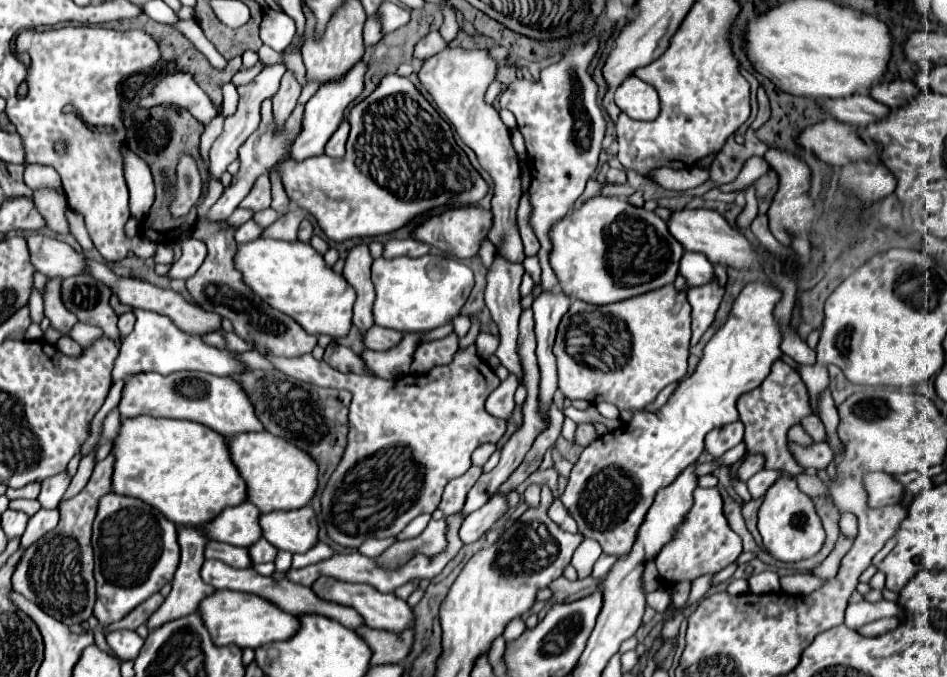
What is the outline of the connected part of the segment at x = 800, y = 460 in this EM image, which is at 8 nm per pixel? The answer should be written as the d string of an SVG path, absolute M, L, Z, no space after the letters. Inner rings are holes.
M788 441L788 451L792 453L792 457L796 459L798 465L806 467L814 467L816 471L826 471L826 467L830 465L834 453L830 451L828 443L814 443L812 447L800 447L794 441Z

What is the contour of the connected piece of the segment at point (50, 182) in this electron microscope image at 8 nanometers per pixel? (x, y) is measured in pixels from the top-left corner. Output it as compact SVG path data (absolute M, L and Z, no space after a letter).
M28 163L26 165L26 171L24 171L24 183L30 189L38 189L38 187L58 187L58 189L62 189L60 175L50 165Z

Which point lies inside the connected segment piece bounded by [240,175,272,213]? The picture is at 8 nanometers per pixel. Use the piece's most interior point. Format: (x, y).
(259, 198)

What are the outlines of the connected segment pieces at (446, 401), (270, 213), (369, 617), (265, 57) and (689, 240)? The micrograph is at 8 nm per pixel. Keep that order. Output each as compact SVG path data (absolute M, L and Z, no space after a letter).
M470 345L466 349L460 349L454 357L454 361L450 365L442 365L442 367L434 367L430 373L426 375L418 375L414 379L414 375L404 375L400 379L392 379L392 381L386 381L386 379L376 379L376 377L370 377L370 375L354 375L354 373L340 373L336 369L332 369L326 361L316 361L312 355L302 355L302 357L296 357L296 359L278 359L278 357L270 357L270 355L264 355L268 357L282 373L294 377L294 379L300 379L300 381L306 381L306 383L312 383L312 385L318 385L318 387L336 387L336 389L348 389L354 396L354 406L350 406L349 411L349 427L350 435L348 435L348 445L346 445L346 451L344 451L344 457L338 465L338 469L332 473L324 493L322 493L322 515L324 515L324 523L326 523L326 529L328 529L328 535L334 543L342 545L342 547L360 547L368 537L376 537L376 539L384 539L384 537L390 537L390 535L398 535L414 517L422 515L422 513L434 513L438 509L438 503L440 503L440 497L442 497L442 491L446 487L448 481L452 481L454 477L458 475L464 475L468 469L470 469L470 455L476 447L484 445L484 443L498 443L502 439L502 435L506 433L506 421L504 419L498 419L494 415L490 415L486 409L484 409L484 401L488 397L490 391L494 391L500 383L500 379L490 371L490 367L482 361L482 371L480 371L480 357L476 355L476 345Z
M272 208L257 212L253 216L253 220L263 228L270 226L278 218L279 214L275 210L272 210Z
M320 577L314 585L312 585L314 593L318 593L322 599L328 601L336 601L340 605L348 605L352 609L358 609L358 613L364 617L366 625L372 629L386 629L386 631L406 631L414 627L414 611L412 607L396 597L394 593L380 593L378 589L374 589L372 585L364 585L364 583L344 583L344 581L336 581L332 577Z
M262 45L262 47L260 47L258 55L260 55L260 59L262 59L266 65L276 63L278 59L282 61L282 57L284 57L284 53L276 53L276 51L272 51L272 49L270 49L270 47L266 47L266 45Z
M712 209L672 211L672 215L668 219L668 231L670 231L670 235L674 235L674 239L678 239L678 243L682 243L682 247L686 251L700 251L712 263L722 263L722 265L738 267L738 269L750 269L754 263L760 265L760 261L762 261L758 251L752 251L752 245L748 243L748 239L738 229L732 229L726 223L726 219Z

